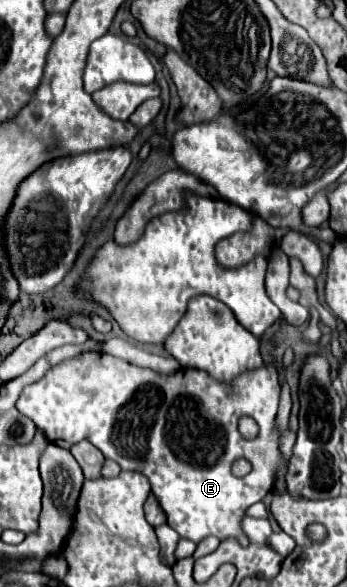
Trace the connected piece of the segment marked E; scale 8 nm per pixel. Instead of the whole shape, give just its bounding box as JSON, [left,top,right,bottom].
[17,365,283,547]

